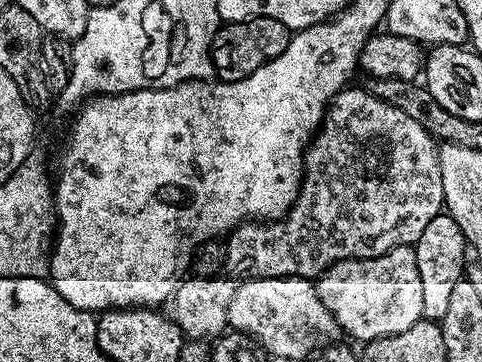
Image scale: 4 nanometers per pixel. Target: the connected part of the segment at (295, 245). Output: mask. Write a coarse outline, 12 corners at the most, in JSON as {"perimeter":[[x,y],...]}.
{"perimeter":[[354,86],[288,216],[228,233],[171,318],[218,339],[238,281],[320,277],[442,215],[434,137]]}

